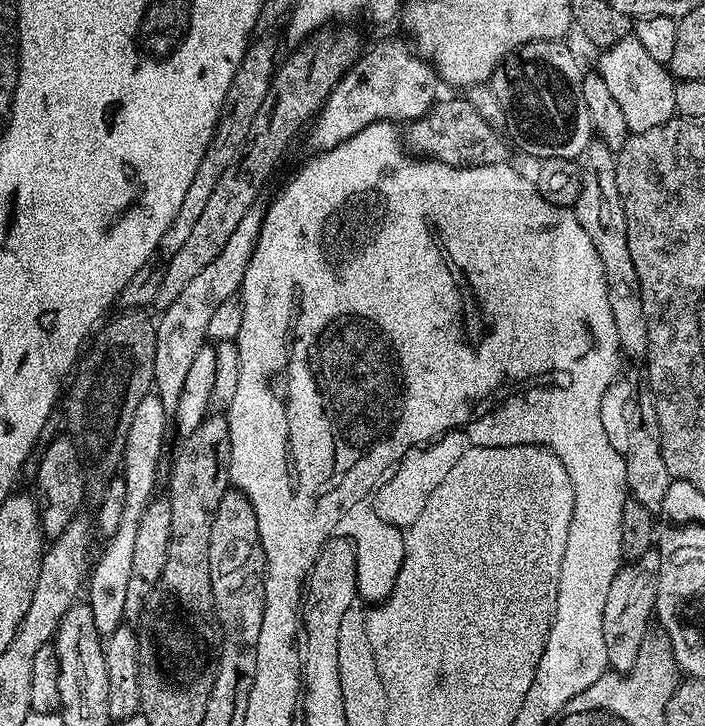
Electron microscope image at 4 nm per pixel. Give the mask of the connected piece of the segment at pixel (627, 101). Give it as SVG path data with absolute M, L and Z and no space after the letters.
M635 34L621 36L618 43L603 49L599 56L600 77L602 82L606 82L610 94L614 94L614 102L618 102L618 107L626 117L629 133L654 130L654 126L662 126L677 115L674 102L677 81L665 65L650 58L646 46L638 42Z

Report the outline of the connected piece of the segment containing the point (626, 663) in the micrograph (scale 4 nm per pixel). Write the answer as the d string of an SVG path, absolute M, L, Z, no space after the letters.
M653 550L642 554L642 558L625 563L618 574L614 574L614 582L610 582L606 610L602 614L602 638L606 638L609 665L621 674L632 669L642 642L650 634L648 623L654 620L659 577L660 553Z

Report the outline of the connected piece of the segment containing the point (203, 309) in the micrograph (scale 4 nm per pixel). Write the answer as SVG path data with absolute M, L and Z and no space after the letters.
M253 206L242 214L242 222L230 234L226 246L222 246L222 254L206 266L206 270L200 271L192 281L187 284L186 290L170 302L168 308L159 313L156 325L156 345L154 346L154 374L152 382L154 395L162 402L165 417L175 417L178 410L178 397L182 394L182 386L186 382L186 374L190 371L190 365L198 350L208 340L208 327L214 310L226 302L227 299L235 297L240 291L240 283L244 277L246 266L254 254L254 246L258 242L258 234L262 230L264 221L264 208Z

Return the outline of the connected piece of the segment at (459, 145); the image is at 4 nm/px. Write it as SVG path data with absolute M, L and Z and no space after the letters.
M467 98L444 100L432 105L423 118L411 121L415 151L421 157L449 164L451 168L477 168L483 164L504 164L508 148L499 136L497 125L486 122Z

